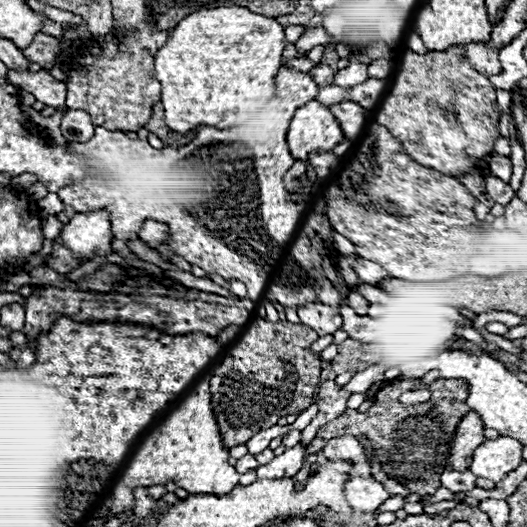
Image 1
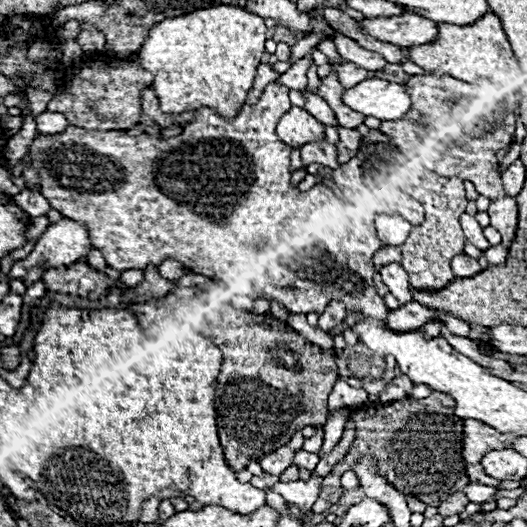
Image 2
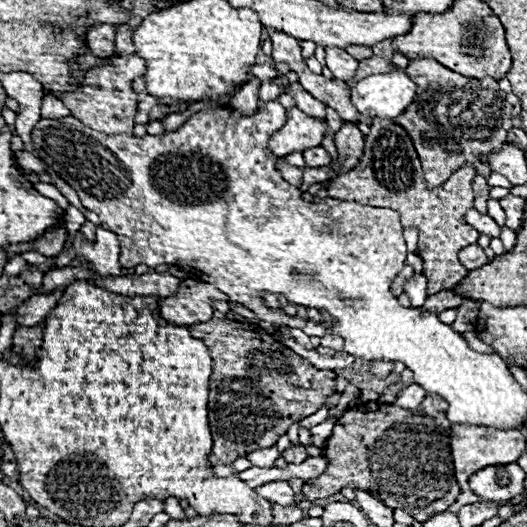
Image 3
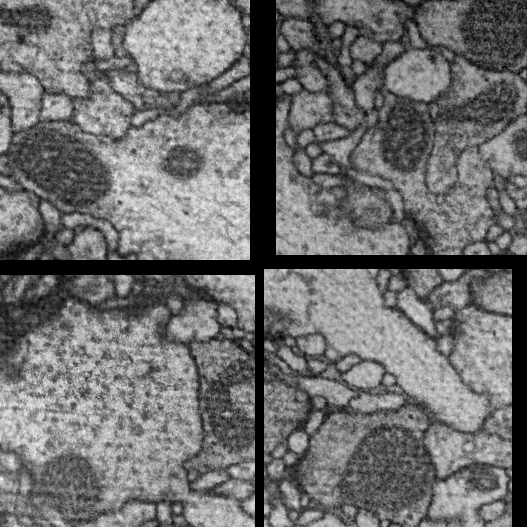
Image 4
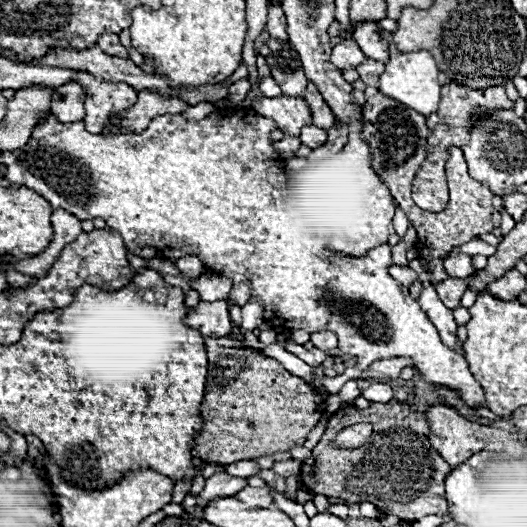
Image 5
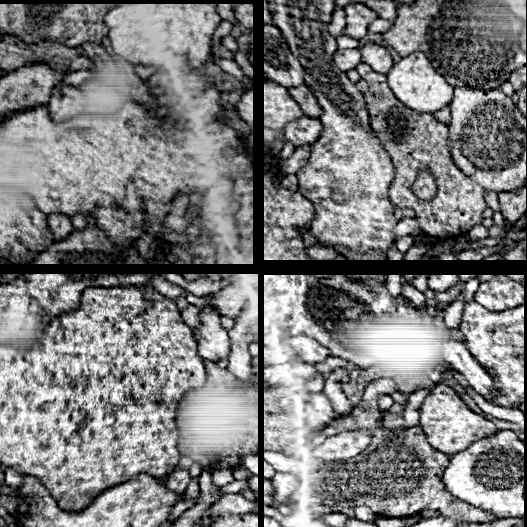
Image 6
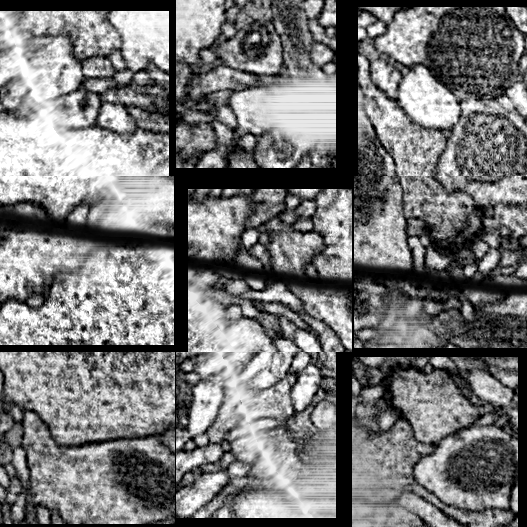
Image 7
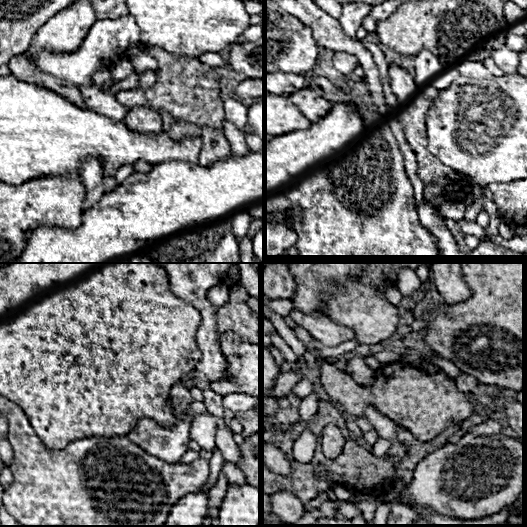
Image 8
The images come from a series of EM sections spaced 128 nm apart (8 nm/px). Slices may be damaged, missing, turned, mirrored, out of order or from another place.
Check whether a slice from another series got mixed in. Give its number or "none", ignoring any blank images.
none

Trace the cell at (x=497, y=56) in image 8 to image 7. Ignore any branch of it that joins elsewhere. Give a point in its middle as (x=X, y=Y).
(x=524, y=106)

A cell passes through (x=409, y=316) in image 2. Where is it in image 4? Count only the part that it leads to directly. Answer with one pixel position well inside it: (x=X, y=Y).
(x=458, y=295)

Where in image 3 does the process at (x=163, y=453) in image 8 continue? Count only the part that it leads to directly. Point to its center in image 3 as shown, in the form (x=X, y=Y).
(x=174, y=510)

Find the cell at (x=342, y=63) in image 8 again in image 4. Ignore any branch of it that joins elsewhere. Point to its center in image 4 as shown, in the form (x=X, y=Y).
(x=363, y=49)

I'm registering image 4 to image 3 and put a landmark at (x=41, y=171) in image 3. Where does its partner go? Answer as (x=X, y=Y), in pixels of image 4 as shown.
(x=25, y=180)

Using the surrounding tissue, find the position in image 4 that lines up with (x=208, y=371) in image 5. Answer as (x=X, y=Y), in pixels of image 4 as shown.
(x=199, y=382)

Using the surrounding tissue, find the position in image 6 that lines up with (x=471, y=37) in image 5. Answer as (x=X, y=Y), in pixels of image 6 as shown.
(x=468, y=36)

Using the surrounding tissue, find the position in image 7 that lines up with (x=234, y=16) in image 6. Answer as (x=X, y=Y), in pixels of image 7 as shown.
(x=238, y=12)

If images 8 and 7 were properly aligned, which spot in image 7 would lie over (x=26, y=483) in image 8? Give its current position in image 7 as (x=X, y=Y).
(x=38, y=483)

